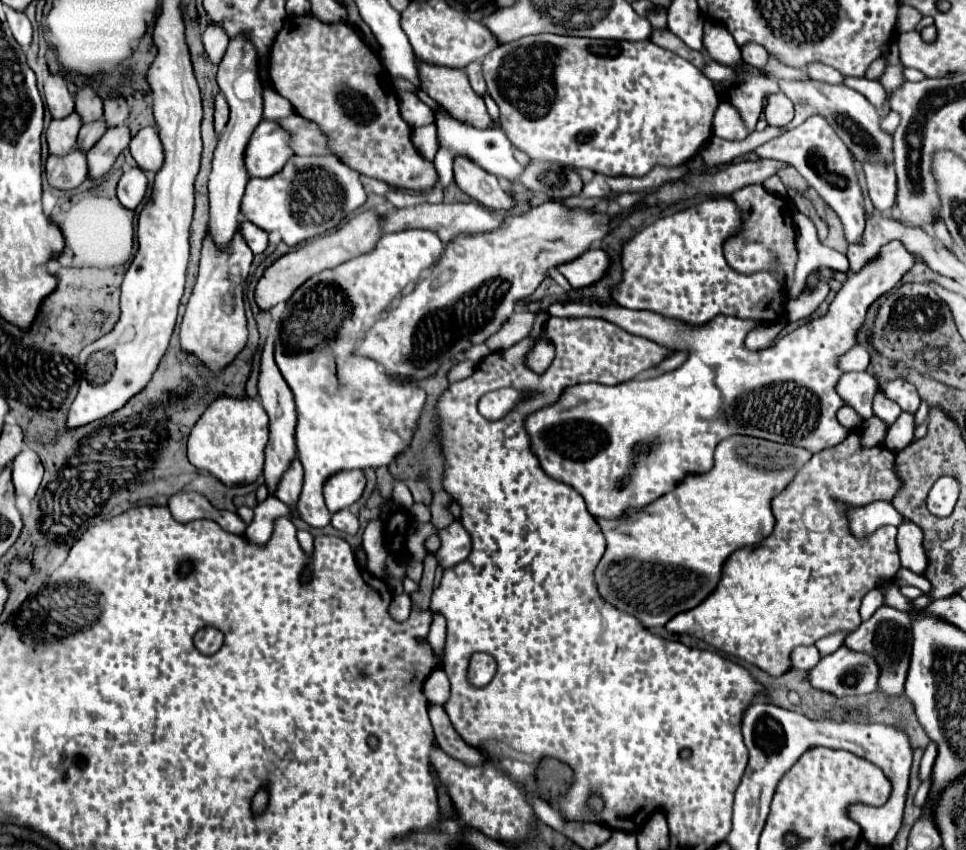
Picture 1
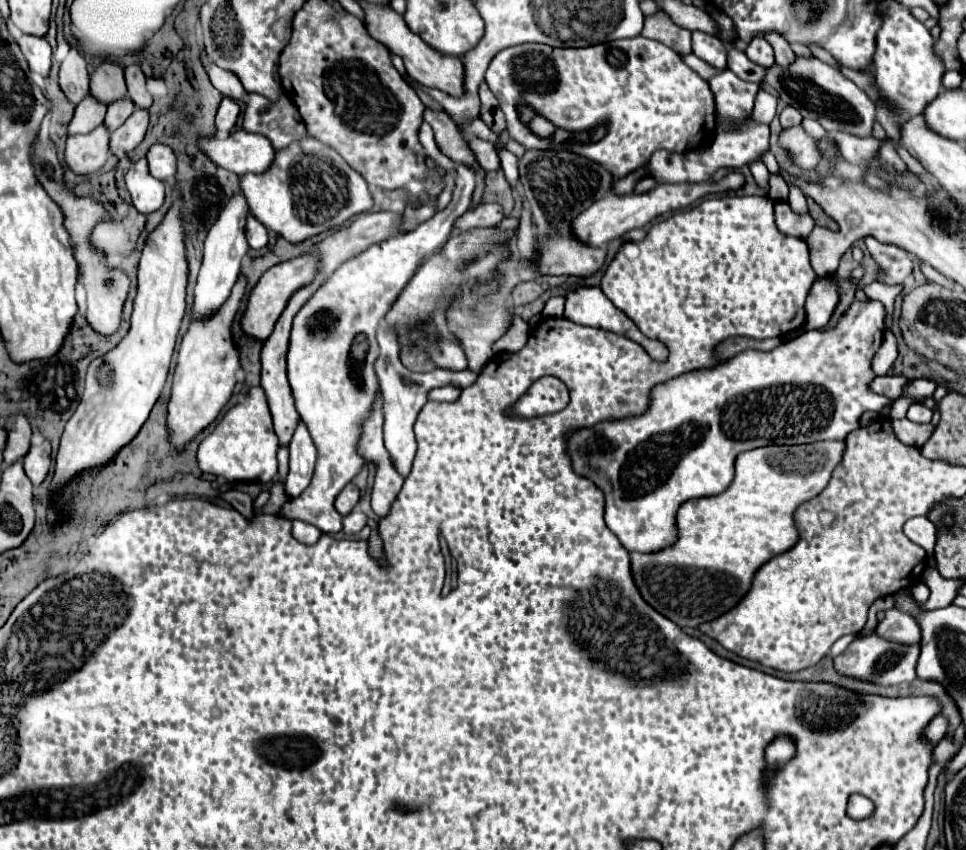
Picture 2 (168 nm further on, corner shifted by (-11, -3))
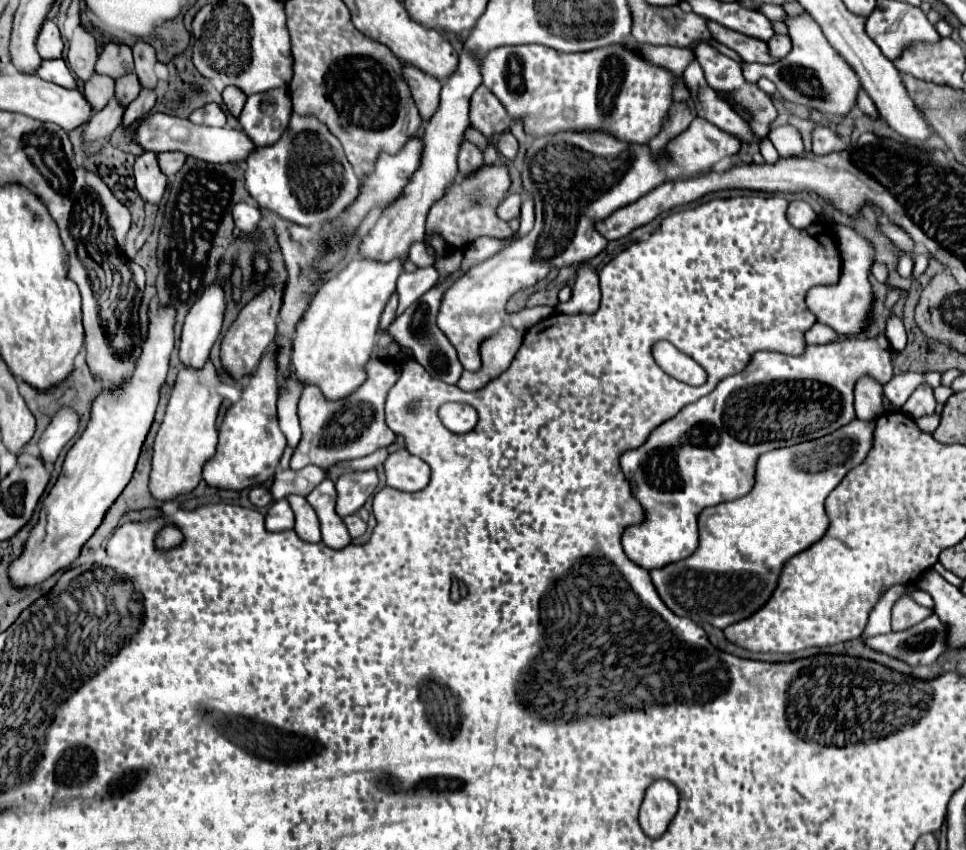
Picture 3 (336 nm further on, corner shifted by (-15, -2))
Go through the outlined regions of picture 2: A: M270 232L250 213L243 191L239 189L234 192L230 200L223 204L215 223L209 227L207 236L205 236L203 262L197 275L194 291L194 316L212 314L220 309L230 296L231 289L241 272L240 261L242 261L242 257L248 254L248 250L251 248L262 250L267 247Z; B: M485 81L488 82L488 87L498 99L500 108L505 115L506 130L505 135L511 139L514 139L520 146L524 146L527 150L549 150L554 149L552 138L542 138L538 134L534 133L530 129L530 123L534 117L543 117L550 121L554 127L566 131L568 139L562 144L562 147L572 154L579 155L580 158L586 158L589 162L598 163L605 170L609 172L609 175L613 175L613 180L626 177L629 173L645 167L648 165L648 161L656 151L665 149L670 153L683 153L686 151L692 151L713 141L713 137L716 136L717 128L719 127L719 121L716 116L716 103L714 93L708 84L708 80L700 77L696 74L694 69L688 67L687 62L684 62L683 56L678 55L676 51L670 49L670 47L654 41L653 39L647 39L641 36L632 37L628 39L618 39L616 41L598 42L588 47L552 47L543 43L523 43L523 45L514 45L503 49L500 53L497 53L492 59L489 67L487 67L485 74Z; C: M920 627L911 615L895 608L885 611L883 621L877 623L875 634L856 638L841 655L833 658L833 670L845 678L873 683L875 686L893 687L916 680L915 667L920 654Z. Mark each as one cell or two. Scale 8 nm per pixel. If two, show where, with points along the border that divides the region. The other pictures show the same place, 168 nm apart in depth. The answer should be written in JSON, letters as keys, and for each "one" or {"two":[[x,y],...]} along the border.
{"A":{"two":[[249,212],[244,230],[246,240],[251,247]]},"B":"one","C":{"two":[[875,634],[889,641],[904,645],[918,644]]}}

